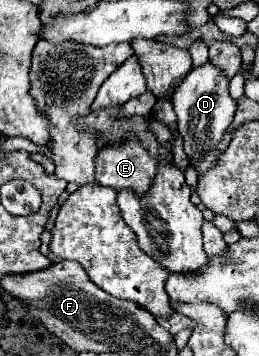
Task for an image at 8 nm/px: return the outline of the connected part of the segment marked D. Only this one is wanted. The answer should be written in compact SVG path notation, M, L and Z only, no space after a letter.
M207 62L185 76L185 80L173 92L171 104L177 114L177 128L181 126L179 134L183 138L185 154L195 166L197 174L203 176L207 170L211 170L219 162L217 146L223 140L235 116L237 104L229 96L229 80L225 80L225 76L221 76L221 72L217 72L217 68L213 68L213 64Z

